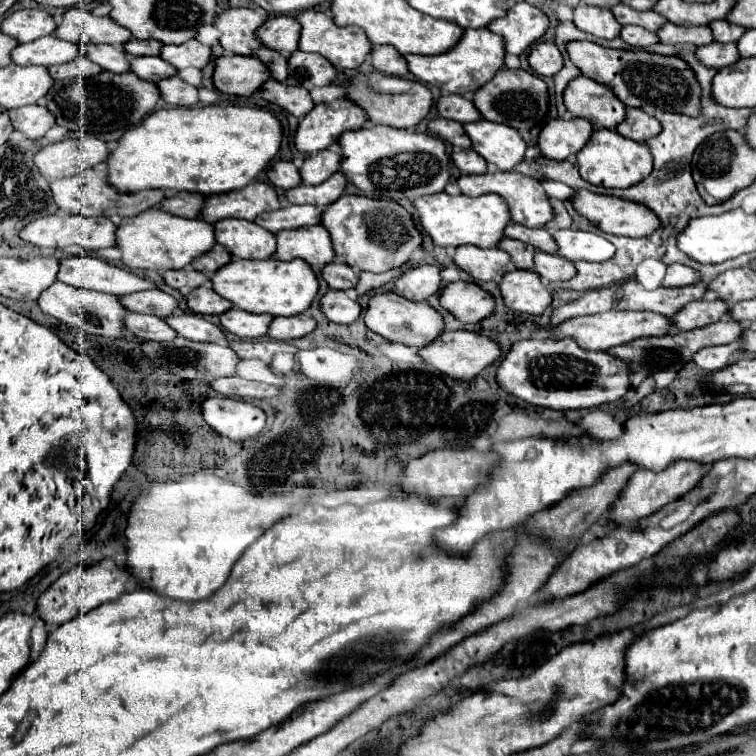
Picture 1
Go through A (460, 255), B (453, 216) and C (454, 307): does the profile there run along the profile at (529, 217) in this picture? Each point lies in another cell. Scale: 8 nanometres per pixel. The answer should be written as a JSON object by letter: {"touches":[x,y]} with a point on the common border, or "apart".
{"A":"apart","B":{"touches":[495,194]},"C":"apart"}

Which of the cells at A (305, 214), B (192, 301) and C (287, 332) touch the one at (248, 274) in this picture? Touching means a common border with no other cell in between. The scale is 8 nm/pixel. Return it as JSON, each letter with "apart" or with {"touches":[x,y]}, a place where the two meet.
{"A":"apart","B":{"touches":[220,296]},"C":{"touches":[291,315]}}

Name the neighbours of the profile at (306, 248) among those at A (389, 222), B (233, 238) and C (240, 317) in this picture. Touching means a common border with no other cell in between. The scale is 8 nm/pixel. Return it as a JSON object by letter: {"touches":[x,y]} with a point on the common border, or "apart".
{"A":{"touches":[330,239]},"B":{"touches":[275,245]},"C":"apart"}

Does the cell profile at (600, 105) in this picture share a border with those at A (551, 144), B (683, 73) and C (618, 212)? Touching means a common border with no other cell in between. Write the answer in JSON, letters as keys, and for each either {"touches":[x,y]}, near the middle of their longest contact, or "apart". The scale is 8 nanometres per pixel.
{"A":{"touches":[586,119]},"B":{"touches":[605,86]},"C":"apart"}

